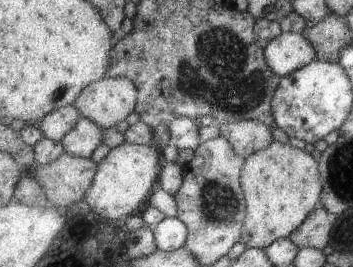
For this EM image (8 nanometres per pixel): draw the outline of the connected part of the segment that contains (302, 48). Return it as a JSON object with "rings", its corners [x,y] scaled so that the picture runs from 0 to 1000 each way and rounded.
{"rings":[[[861,116],[796,124],[748,187],[756,240],[796,288],[833,273],[898,217],[892,172]]]}

